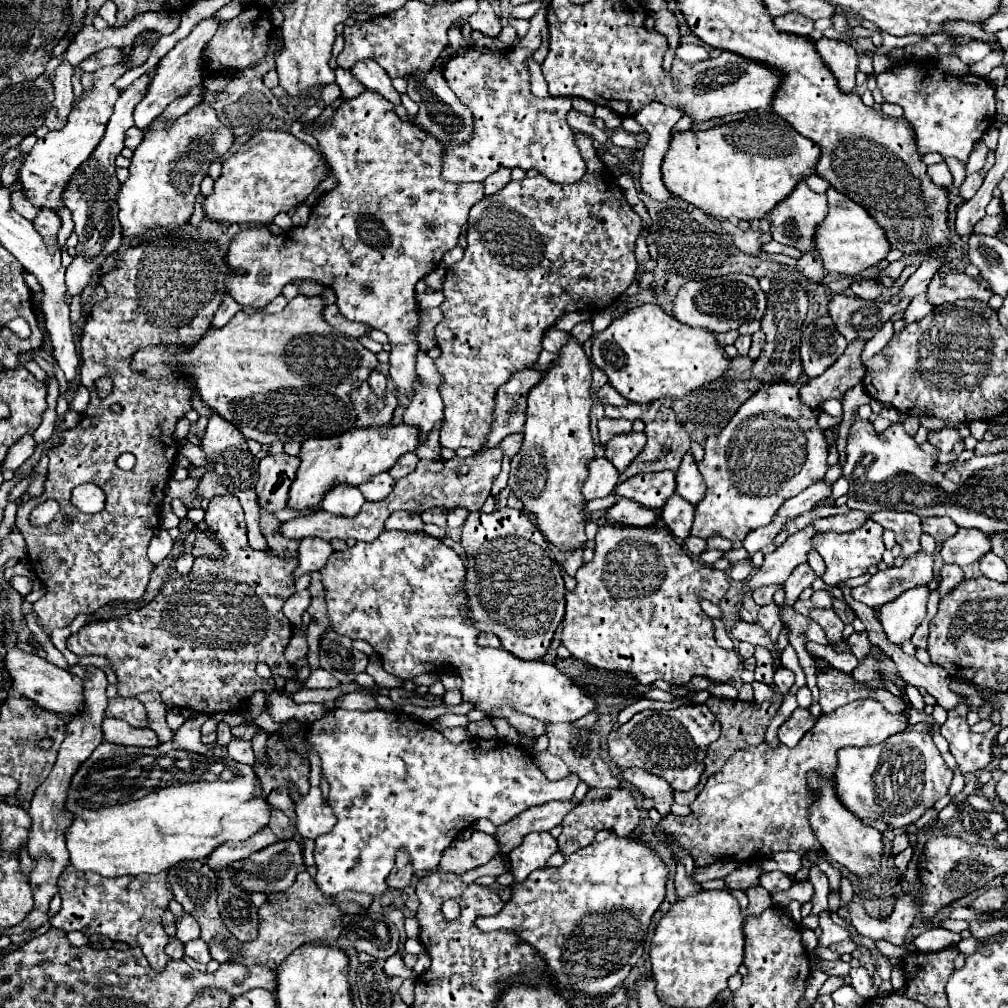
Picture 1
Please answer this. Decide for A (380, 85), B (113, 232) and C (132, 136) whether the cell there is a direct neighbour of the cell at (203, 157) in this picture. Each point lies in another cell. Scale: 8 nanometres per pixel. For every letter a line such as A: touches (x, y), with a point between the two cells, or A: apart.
A: apart
B: touches (118, 210)
C: touches (140, 140)

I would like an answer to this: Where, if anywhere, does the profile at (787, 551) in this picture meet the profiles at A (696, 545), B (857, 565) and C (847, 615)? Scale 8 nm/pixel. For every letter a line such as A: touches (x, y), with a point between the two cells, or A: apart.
A: apart
B: touches (811, 541)
C: apart

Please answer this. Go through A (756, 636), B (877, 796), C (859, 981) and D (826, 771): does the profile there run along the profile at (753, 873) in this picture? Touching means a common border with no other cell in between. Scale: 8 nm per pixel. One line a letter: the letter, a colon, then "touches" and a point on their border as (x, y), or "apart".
A: apart
B: apart
C: apart
D: touches (747, 860)

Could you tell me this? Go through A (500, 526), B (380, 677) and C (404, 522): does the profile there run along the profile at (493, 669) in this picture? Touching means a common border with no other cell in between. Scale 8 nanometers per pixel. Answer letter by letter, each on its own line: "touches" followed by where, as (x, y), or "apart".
A: touches (467, 599)
B: touches (391, 674)
C: touches (403, 530)

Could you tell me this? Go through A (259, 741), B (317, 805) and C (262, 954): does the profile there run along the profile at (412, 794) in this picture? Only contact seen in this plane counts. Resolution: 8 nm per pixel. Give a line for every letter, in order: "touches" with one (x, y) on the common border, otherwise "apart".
A: apart
B: touches (334, 824)
C: touches (321, 890)

